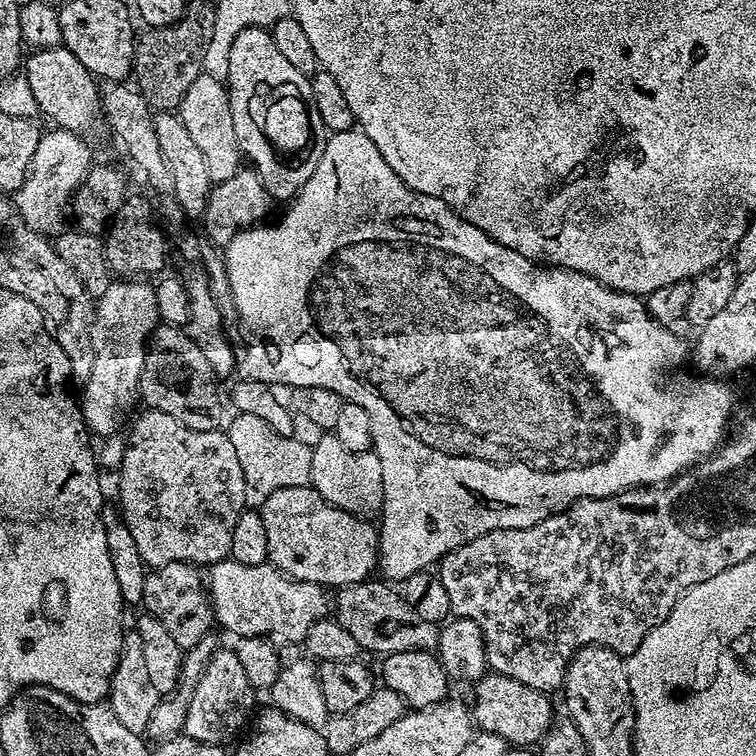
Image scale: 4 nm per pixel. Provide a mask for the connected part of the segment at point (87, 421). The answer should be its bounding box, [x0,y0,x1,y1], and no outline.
[79,278,160,437]

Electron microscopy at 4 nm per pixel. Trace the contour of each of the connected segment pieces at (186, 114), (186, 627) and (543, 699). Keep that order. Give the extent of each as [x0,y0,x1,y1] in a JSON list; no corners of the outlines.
[[178,74,242,185],[142,562,214,650],[470,674,554,746]]

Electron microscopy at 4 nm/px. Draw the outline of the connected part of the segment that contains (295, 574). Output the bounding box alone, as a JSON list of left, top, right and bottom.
[259,488,378,590]

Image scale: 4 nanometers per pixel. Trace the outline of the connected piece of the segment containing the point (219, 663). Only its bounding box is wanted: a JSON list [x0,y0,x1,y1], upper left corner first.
[183,647,254,745]

